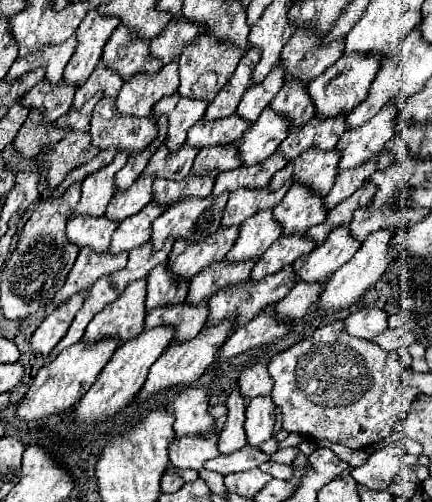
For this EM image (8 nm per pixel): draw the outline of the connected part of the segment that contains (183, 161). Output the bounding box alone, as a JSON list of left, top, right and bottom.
[142,143,198,181]

